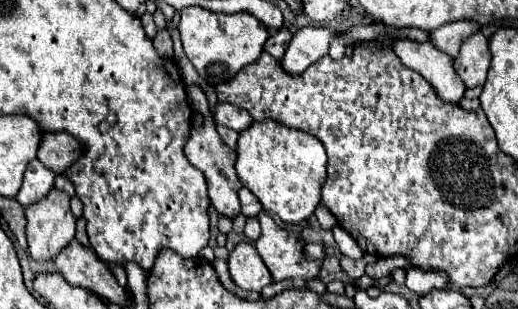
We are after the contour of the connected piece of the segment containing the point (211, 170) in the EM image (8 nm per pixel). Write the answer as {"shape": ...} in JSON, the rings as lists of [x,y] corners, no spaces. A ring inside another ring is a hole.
{"shape":[[[187,85],[187,99],[189,99],[189,103],[191,103],[191,107],[195,111],[201,111],[205,115],[205,125],[201,129],[193,129],[191,131],[191,137],[189,137],[187,145],[185,145],[185,155],[191,161],[191,165],[197,167],[205,175],[207,185],[209,185],[209,199],[211,199],[213,207],[217,209],[217,213],[233,219],[233,217],[237,217],[241,213],[237,191],[243,187],[241,181],[239,181],[239,177],[237,177],[237,171],[235,171],[235,159],[237,159],[237,155],[217,135],[215,123],[213,123],[213,117],[209,113],[209,105],[207,105],[203,89],[199,85]]]}

